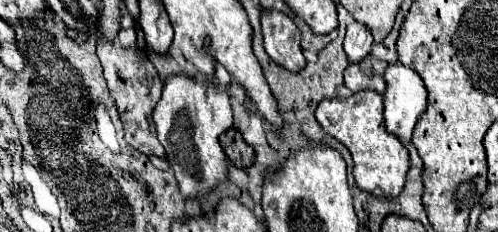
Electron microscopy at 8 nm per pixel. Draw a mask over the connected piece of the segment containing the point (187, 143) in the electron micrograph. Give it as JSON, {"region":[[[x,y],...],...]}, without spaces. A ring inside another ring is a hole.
{"region":[[[214,62],[214,74],[208,84],[186,74],[174,74],[164,80],[162,98],[154,108],[154,122],[158,126],[158,140],[166,150],[166,158],[176,174],[184,196],[206,194],[216,184],[228,178],[226,154],[220,146],[220,134],[232,126],[232,106],[228,96],[228,84],[232,76]]]}

